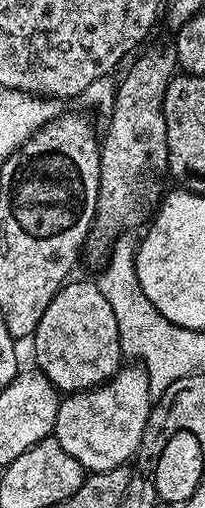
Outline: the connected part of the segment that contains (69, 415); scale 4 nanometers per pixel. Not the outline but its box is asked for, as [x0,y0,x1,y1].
[54,367,154,473]

